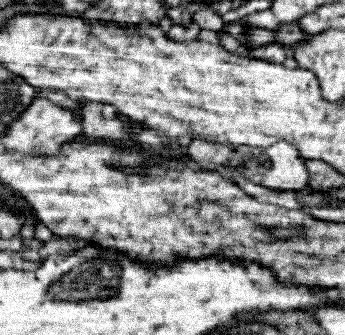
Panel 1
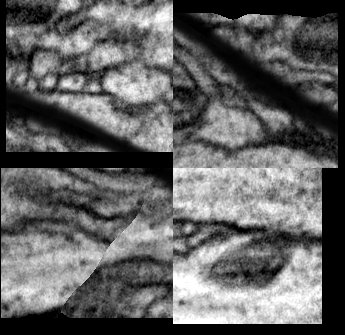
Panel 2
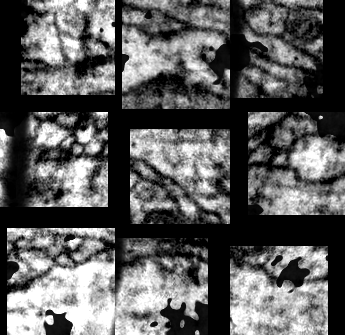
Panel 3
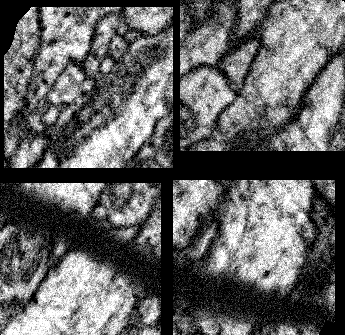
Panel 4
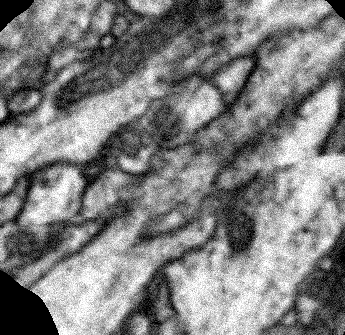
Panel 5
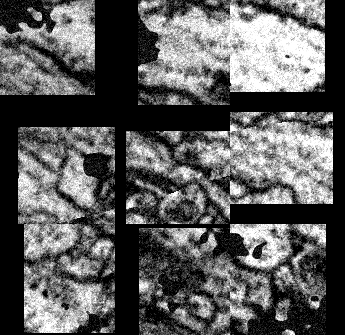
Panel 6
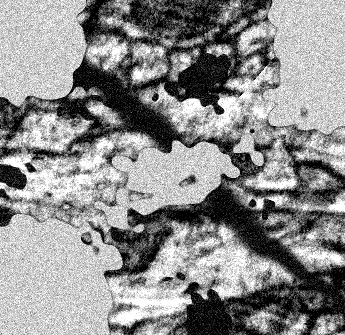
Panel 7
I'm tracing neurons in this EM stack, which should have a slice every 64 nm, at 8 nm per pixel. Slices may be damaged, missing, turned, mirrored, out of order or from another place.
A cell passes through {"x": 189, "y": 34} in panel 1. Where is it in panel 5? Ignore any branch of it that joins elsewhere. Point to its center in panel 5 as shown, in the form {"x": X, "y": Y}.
{"x": 24, "y": 100}

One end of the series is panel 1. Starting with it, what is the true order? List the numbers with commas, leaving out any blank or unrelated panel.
1, 7, 2, 3, 6, 4, 5

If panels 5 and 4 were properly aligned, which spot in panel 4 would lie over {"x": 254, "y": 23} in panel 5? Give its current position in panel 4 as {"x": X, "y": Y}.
{"x": 253, "y": 2}

